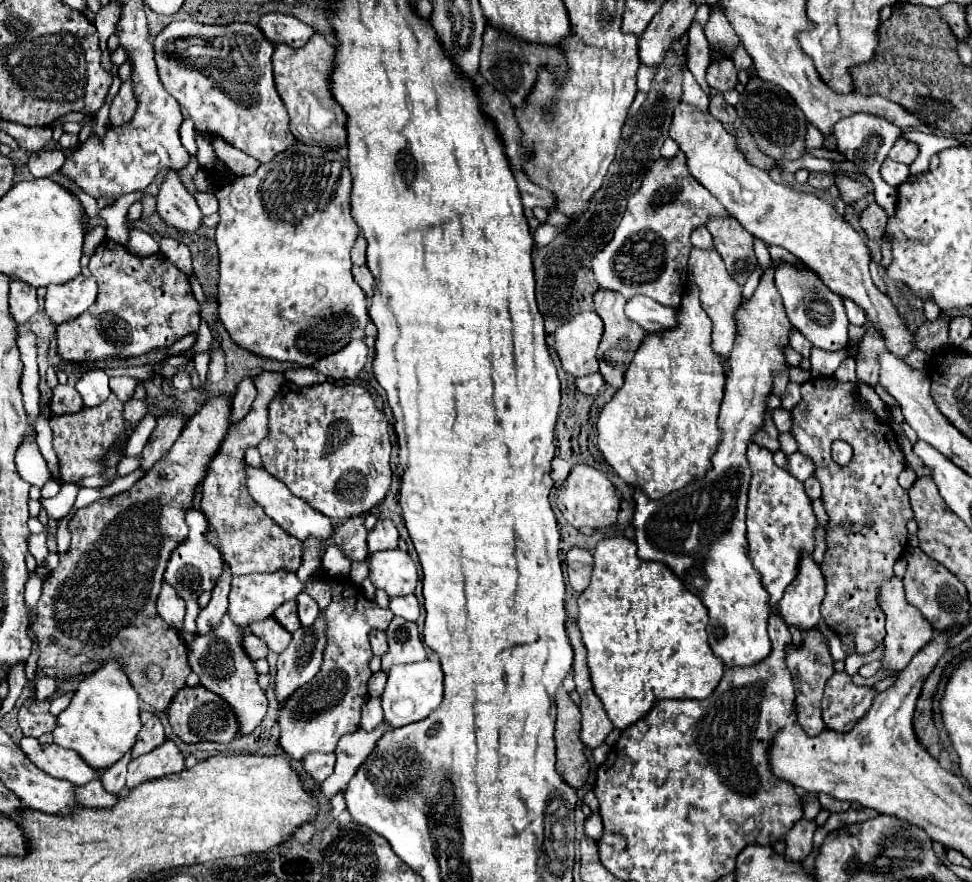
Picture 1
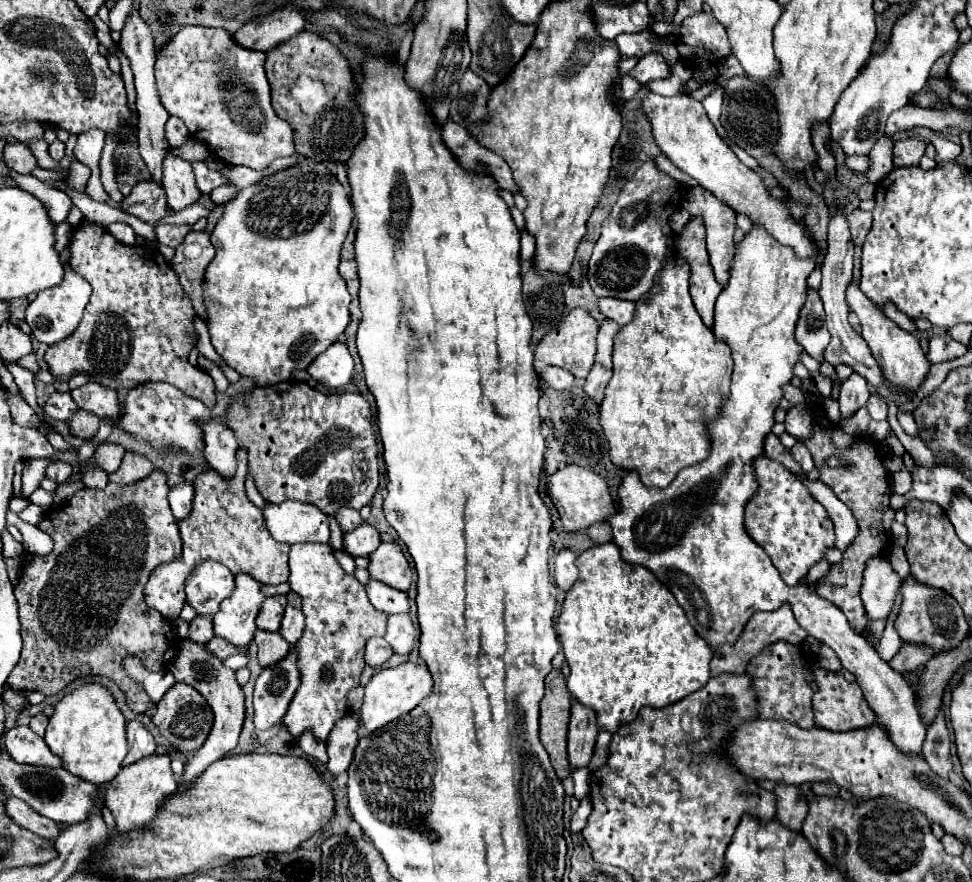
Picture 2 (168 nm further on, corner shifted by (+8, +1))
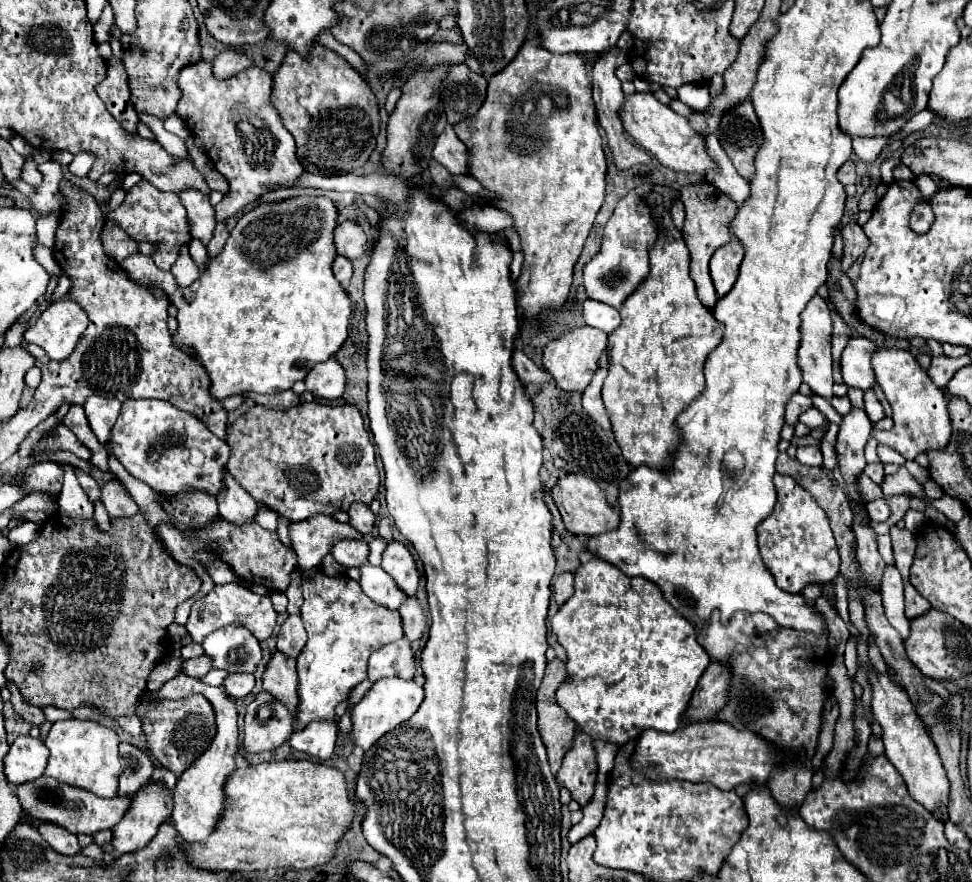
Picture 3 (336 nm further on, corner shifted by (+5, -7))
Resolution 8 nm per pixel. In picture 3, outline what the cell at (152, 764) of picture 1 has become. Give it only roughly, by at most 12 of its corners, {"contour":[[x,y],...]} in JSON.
{"contour":[[147,782],[113,828],[115,852],[143,848],[171,816],[171,790]]}

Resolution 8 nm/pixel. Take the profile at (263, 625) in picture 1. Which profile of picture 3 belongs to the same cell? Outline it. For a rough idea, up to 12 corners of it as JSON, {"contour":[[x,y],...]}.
{"contour":[[275,650],[263,690],[295,714],[299,702],[295,658]]}

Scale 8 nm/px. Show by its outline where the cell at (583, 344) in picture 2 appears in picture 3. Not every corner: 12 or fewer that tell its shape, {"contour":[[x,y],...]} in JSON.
{"contour":[[571,328],[543,348],[543,368],[567,392],[591,382],[607,334]]}

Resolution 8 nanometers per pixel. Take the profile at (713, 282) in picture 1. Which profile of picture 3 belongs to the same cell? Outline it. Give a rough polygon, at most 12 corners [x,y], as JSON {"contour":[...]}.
{"contour":[[711,184],[683,186],[683,238],[701,304],[717,304],[709,260],[733,238],[735,202]]}

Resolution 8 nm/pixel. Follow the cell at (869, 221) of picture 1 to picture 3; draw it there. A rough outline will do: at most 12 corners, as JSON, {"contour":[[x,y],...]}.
{"contour":[[857,222],[845,224],[841,266],[847,270],[869,246]]}

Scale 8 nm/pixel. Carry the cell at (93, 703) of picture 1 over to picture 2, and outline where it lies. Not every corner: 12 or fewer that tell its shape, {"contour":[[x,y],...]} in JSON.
{"contour":[[112,694],[64,696],[44,740],[64,770],[114,780],[128,752]]}

